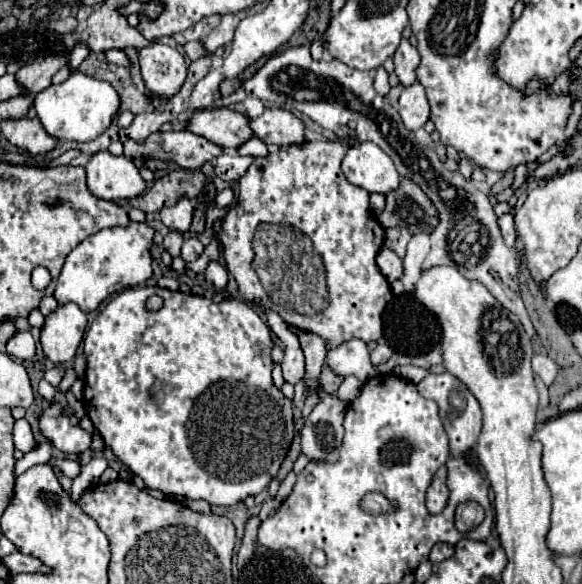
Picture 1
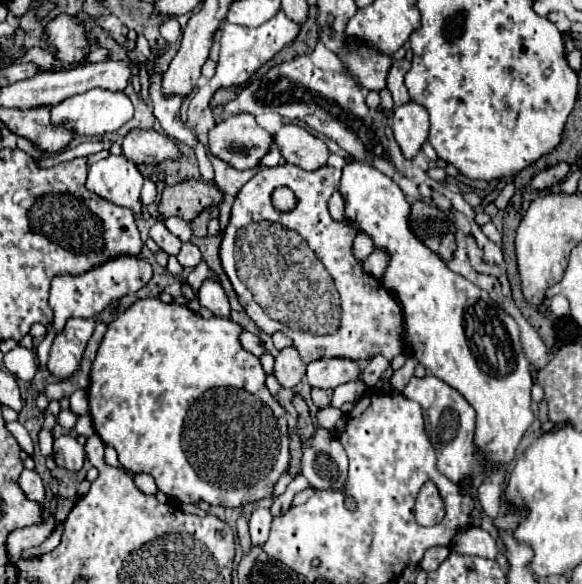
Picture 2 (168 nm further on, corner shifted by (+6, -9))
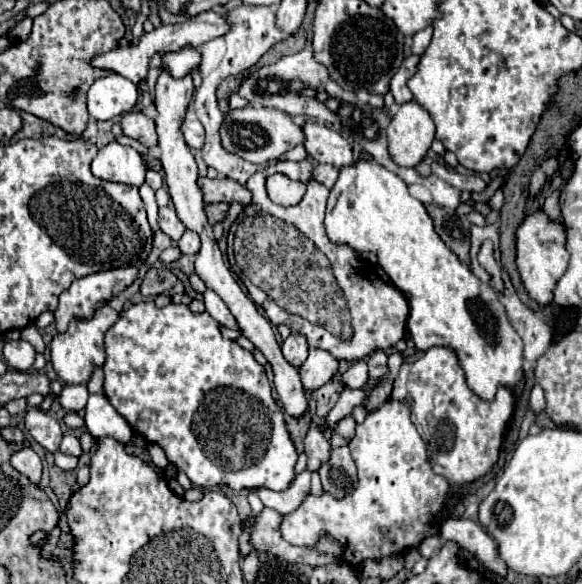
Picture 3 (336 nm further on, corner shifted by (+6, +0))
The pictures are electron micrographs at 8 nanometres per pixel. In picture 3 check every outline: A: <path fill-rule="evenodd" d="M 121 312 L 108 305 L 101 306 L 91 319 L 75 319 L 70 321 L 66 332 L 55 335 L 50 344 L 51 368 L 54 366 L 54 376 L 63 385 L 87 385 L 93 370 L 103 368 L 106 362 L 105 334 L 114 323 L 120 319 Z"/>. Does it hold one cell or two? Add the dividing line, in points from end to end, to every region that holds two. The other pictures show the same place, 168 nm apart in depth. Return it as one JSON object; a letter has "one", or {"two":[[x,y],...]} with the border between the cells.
{"A":"one"}

